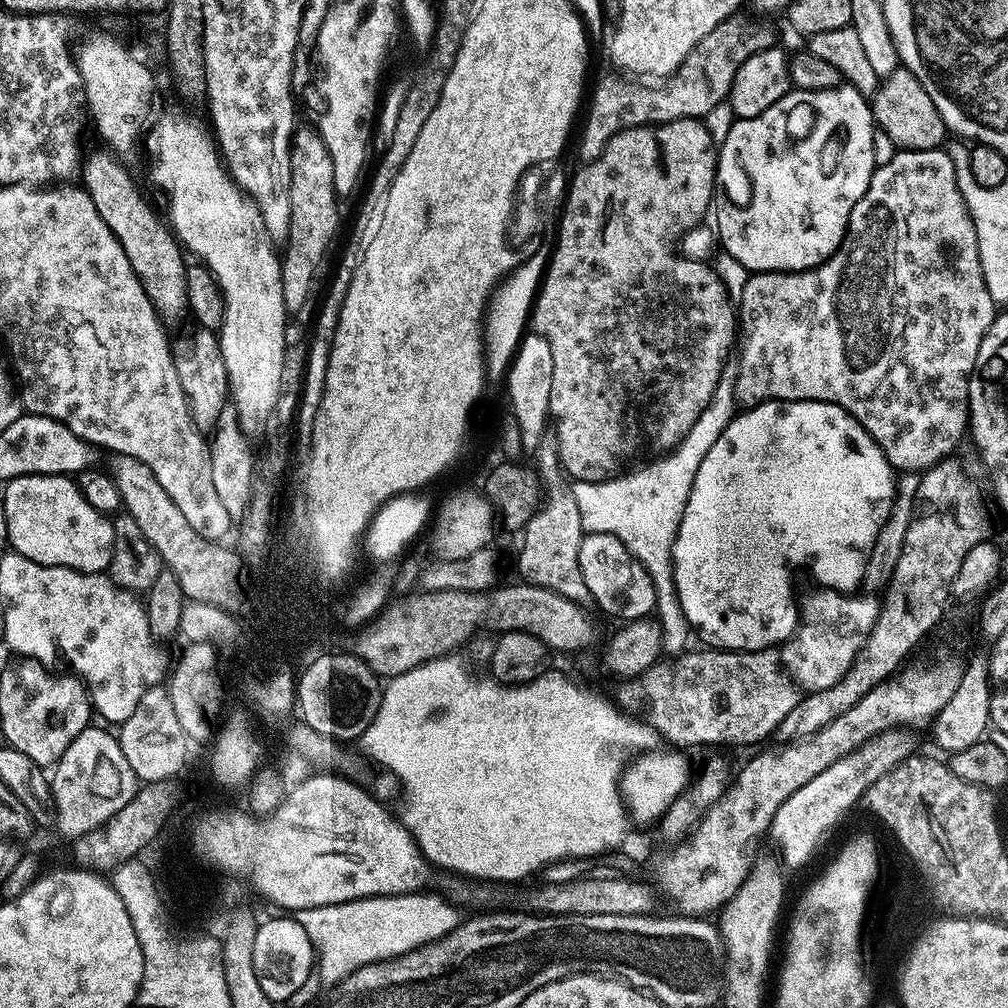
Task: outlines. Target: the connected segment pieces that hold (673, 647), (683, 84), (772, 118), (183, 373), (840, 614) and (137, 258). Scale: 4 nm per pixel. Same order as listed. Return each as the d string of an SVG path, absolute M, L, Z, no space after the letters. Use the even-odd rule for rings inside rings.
M721 382L714 398L702 410L698 422L678 442L675 448L665 451L661 460L640 468L637 472L625 471L607 480L578 480L571 485L574 500L578 502L578 514L582 518L585 533L614 534L630 553L637 565L644 567L650 586L656 592L655 615L662 634L662 652L675 658L689 647L688 616L678 602L678 590L672 573L672 547L694 486L694 474L702 466L702 458L710 454L710 446L718 442L722 430L732 421L738 401L731 383ZM625 475L625 476L624 476ZM660 615L660 616L659 616ZM688 644L688 645L687 645Z
M737 14L714 26L714 30L710 30L710 34L706 34L706 38L694 46L694 50L690 50L679 70L661 83L664 84L661 88L652 88L649 92L632 88L624 96L624 105L620 105L620 84L614 77L608 76L598 81L592 92L592 101L588 104L588 121L580 136L580 162L585 164L601 156L608 139L624 131L625 121L620 121L623 116L629 116L632 119L629 121L636 126L659 126L682 118L704 118L710 110L725 103L732 90L734 74L738 74L738 66L742 66L746 58L774 44L770 29L751 24L742 17Z
M851 86L831 88L822 92L793 90L786 93L778 102L774 102L774 106L770 106L770 110L762 110L762 114L758 114L754 118L733 119L725 140L718 144L716 157L716 183L719 195L724 195L724 200L715 201L716 224L714 223L714 228L718 233L719 243L721 245L724 243L723 251L738 262L742 262L742 266L752 274L757 272L807 272L809 268L825 264L844 241L844 236L848 233L850 214L854 210L858 198L862 198L862 194L866 194L872 173L877 169L873 143L876 129L872 119L871 103L858 89Z
M197 327L189 336L180 336L171 341L172 361L178 374L178 382L182 382L182 390L188 399L192 417L196 419L198 430L211 433L218 422L220 411L230 398L226 362L222 358L219 335L211 328Z
M820 590L820 593L813 598L802 612L802 623L797 627L796 635L789 640L785 640L782 645L782 659L789 675L800 685L805 693L826 690L834 686L842 677L850 671L856 659L860 657L860 651L864 649L872 631L876 625L877 618L880 617L881 601L875 600L875 595L845 594L831 590Z
M103 151L92 152L89 156L87 153L83 157L82 187L90 194L94 202L94 210L98 210L102 222L110 226L122 250L126 250L126 258L130 258L130 266L134 274L138 274L142 282L142 290L146 290L161 321L176 320L180 315L188 312L186 298L188 264L186 259L184 260L182 245L176 239L171 227L161 217L161 221L156 217L155 210L148 205L147 198L140 193L135 178L116 161L119 159L111 151Z

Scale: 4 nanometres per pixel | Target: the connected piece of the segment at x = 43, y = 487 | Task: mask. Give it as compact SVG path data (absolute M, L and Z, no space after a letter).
M19 476L3 485L6 530L11 551L39 564L103 573L112 557L113 521L80 493L72 476Z

